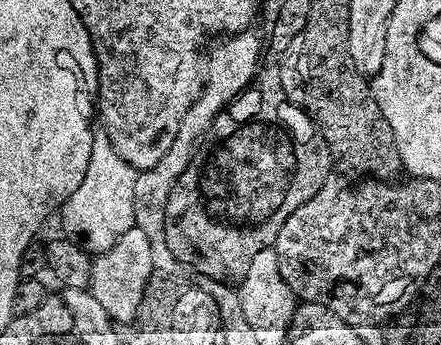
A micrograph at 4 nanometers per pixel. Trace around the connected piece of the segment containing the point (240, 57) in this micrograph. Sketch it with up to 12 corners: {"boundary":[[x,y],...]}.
{"boundary":[[233,33],[205,57],[199,98],[177,139],[133,187],[135,228],[156,270],[180,272],[165,203],[213,119],[257,76],[263,45]]}

